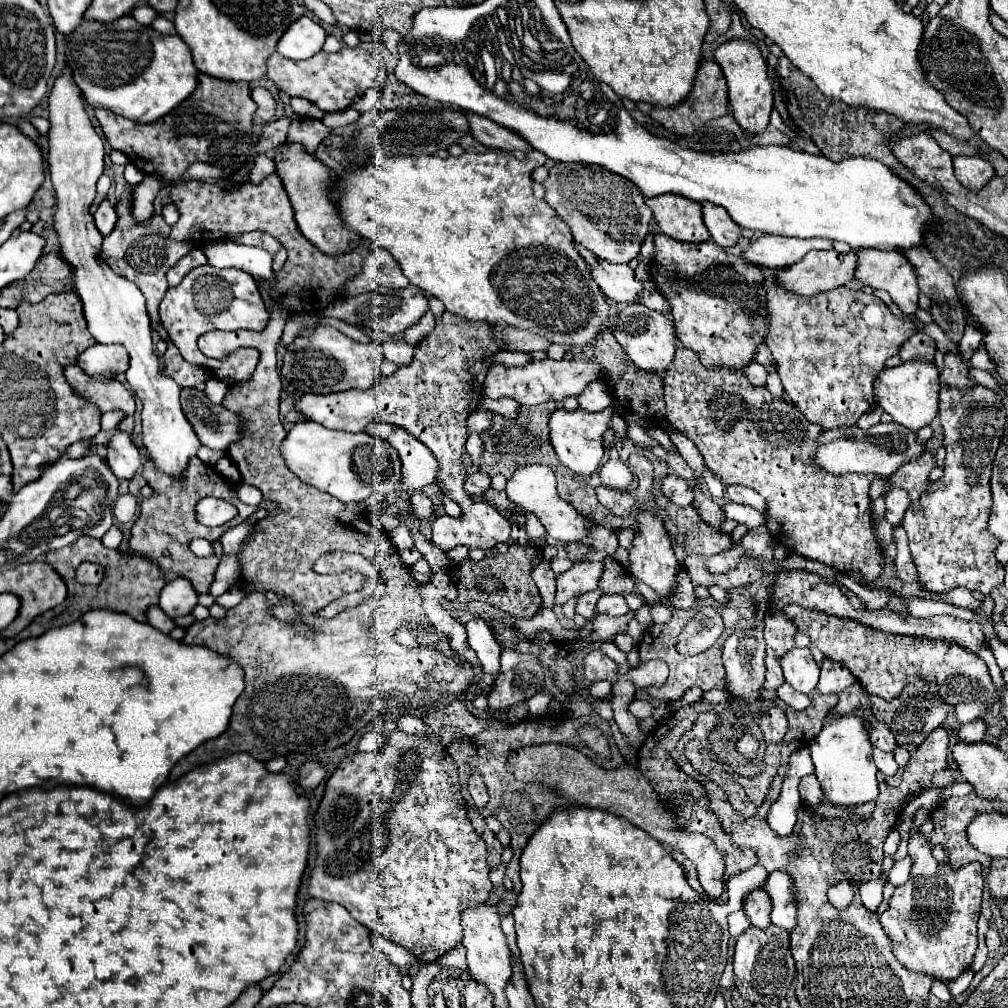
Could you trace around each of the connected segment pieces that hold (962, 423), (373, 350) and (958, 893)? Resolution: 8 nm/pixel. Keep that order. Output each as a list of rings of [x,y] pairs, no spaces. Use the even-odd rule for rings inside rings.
[[[942,386],[940,424],[944,428],[944,448],[946,448],[944,476],[938,482],[930,482],[930,490],[926,490],[926,494],[922,494],[918,502],[910,504],[910,510],[906,510],[902,520],[902,528],[908,532],[912,560],[918,570],[918,584],[922,586],[922,590],[936,594],[948,592],[952,588],[968,588],[968,590],[978,590],[982,594],[990,594],[992,588],[1002,586],[1004,578],[1004,566],[996,560],[996,548],[1000,542],[992,538],[986,522],[990,516],[990,502],[992,502],[990,470],[994,454],[1004,434],[1006,410],[996,398],[996,394],[984,386],[976,386],[970,392],[960,392]]]
[[[332,326],[318,328],[312,336],[296,338],[282,364],[282,376],[298,390],[314,390],[310,394],[332,394],[344,390],[368,390],[380,378],[380,362],[384,360],[382,348],[378,344],[362,344]]]
[[[916,832],[908,842],[908,854],[912,858],[912,872],[906,884],[898,886],[890,898],[888,910],[880,916],[880,922],[886,934],[894,942],[894,954],[904,962],[910,970],[926,972],[936,980],[950,982],[956,980],[962,972],[972,966],[976,952],[976,922],[980,916],[980,900],[982,900],[982,866],[980,862],[972,862],[966,868],[954,870],[950,864],[942,864],[932,856],[932,844]]]

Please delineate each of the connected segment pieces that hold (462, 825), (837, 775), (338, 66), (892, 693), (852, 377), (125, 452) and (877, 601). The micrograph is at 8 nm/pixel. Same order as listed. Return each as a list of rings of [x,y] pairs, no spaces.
[[[456,700],[440,710],[428,712],[428,716],[424,716],[424,722],[428,724],[428,730],[424,734],[404,734],[400,730],[390,732],[388,734],[388,742],[382,750],[378,752],[356,752],[352,758],[344,758],[338,766],[338,770],[330,776],[326,790],[324,790],[324,798],[316,810],[316,842],[318,842],[318,860],[316,866],[312,870],[312,876],[308,880],[308,892],[314,898],[320,900],[328,900],[328,902],[336,902],[342,904],[360,924],[364,924],[366,928],[370,928],[370,932],[382,934],[384,938],[392,940],[394,944],[400,944],[404,948],[408,948],[410,952],[414,952],[414,956],[422,962],[434,962],[438,960],[438,956],[442,956],[444,952],[452,950],[460,940],[462,940],[462,926],[460,926],[460,910],[474,906],[476,902],[486,902],[488,900],[488,892],[492,890],[492,882],[488,878],[488,864],[486,864],[486,844],[482,842],[482,838],[478,838],[476,830],[472,828],[470,820],[466,818],[466,806],[464,806],[464,798],[460,794],[460,782],[458,782],[458,772],[454,766],[454,760],[450,758],[450,754],[446,752],[446,748],[440,742],[440,728],[444,726],[452,726],[456,732],[454,736],[468,736],[468,734],[476,734],[482,732],[486,728],[504,728],[504,722],[500,720],[480,720],[476,716],[472,716],[466,708],[464,702]]]
[[[836,716],[830,720],[810,742],[812,762],[816,766],[816,776],[822,786],[826,800],[834,806],[848,808],[856,804],[866,804],[878,798],[876,764],[872,760],[872,744],[868,740],[862,718],[858,716]]]
[[[344,46],[338,52],[318,52],[308,60],[288,60],[274,52],[268,58],[268,78],[274,82],[278,92],[290,98],[306,98],[316,104],[322,112],[342,112],[350,108],[352,100],[370,88],[380,88],[386,82],[386,64],[378,52],[364,48]]]
[[[794,604],[784,606],[782,612],[794,622],[800,632],[810,636],[810,640],[824,652],[826,658],[844,662],[870,694],[880,696],[888,702],[898,698],[906,684],[916,682],[934,684],[938,696],[952,706],[978,698],[990,700],[990,704],[994,702],[996,688],[988,674],[986,662],[982,662],[976,654],[964,650],[956,642],[886,634],[848,618],[834,618],[832,614],[806,610]]]
[[[774,286],[768,288],[768,312],[770,332],[766,334],[766,344],[776,360],[776,366],[780,366],[784,392],[812,424],[822,428],[856,426],[858,418],[876,406],[872,386],[878,372],[884,368],[884,362],[890,356],[898,354],[900,344],[904,344],[916,332],[912,322],[896,318],[874,294],[850,290],[846,286],[816,294],[814,298],[798,298],[796,294]]]
[[[124,432],[112,434],[110,444],[108,444],[106,462],[116,478],[122,478],[122,480],[134,478],[134,474],[140,468],[140,454],[128,434]]]
[[[846,574],[838,576],[838,583],[848,586],[858,598],[862,598],[864,602],[864,608],[870,608],[870,610],[876,610],[876,608],[882,608],[888,604],[890,600],[890,592],[888,590],[882,590],[882,588],[866,588],[866,586],[860,586],[856,582],[852,582]]]

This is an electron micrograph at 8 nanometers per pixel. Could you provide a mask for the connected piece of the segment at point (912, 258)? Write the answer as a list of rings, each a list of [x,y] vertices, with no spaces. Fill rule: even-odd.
[[[910,248],[904,252],[904,256],[918,274],[920,292],[932,300],[930,312],[934,322],[944,330],[946,336],[962,336],[966,326],[964,308],[958,300],[950,274],[932,258],[926,248]]]

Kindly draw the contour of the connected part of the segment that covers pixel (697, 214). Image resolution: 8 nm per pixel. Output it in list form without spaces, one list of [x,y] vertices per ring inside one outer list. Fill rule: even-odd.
[[[662,194],[648,198],[654,220],[660,232],[680,242],[708,242],[710,234],[702,222],[702,206],[694,200],[676,194]]]

